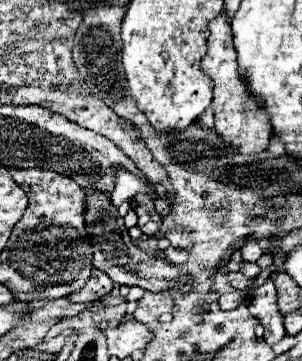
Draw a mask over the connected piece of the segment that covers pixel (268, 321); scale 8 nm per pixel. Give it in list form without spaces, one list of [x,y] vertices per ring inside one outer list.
[[[269,277],[261,287],[253,289],[251,299],[247,299],[247,307],[251,315],[257,317],[265,327],[267,343],[277,343],[279,339],[285,337],[283,315],[279,313],[279,307],[277,307],[277,291],[273,285],[273,277]]]

